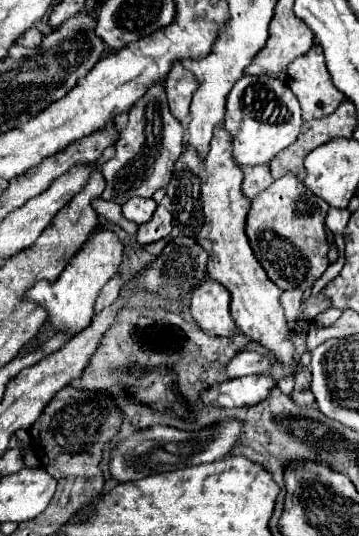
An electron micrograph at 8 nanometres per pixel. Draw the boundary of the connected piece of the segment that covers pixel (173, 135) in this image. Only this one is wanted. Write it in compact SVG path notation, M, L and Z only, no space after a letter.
M154 85L152 89L148 89L148 93L140 101L136 101L136 105L132 105L128 117L130 119L124 127L124 133L116 141L114 159L106 161L100 167L100 173L106 181L102 197L118 205L124 205L124 201L136 195L152 197L154 191L162 189L170 181L174 163L184 151L184 129L168 111L164 87Z

